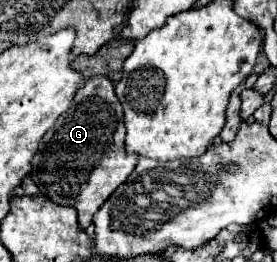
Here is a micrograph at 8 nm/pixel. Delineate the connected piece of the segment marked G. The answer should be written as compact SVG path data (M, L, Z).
M106 76L88 78L74 94L74 104L56 120L50 136L42 138L32 160L34 172L30 178L40 188L40 194L56 204L76 208L82 230L90 226L94 212L98 212L114 188L118 188L138 164L138 156L126 154L124 150L126 128L122 116L114 84Z

